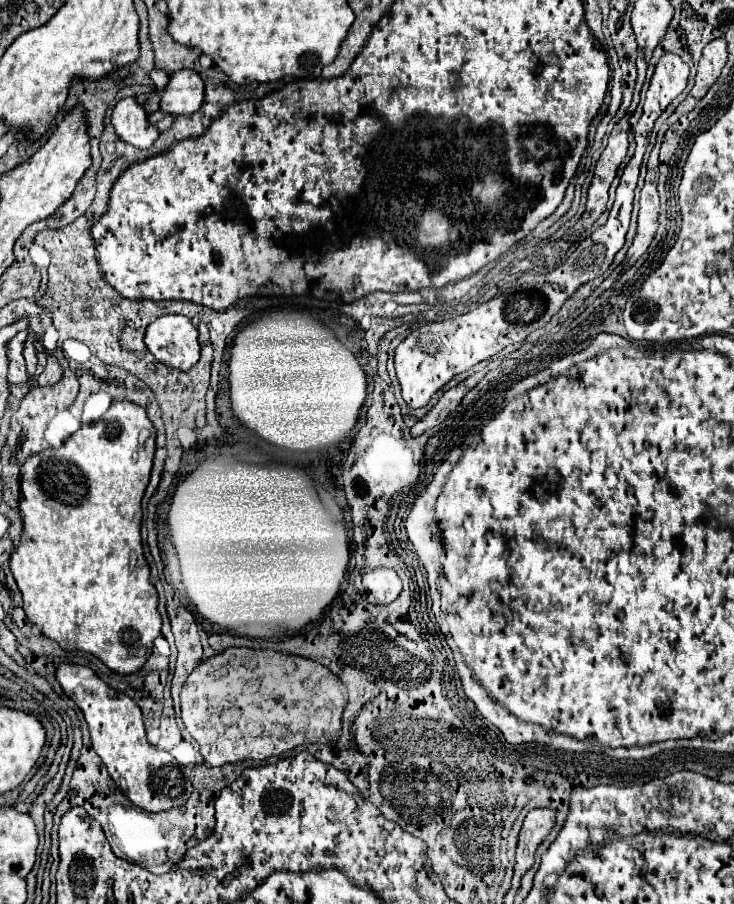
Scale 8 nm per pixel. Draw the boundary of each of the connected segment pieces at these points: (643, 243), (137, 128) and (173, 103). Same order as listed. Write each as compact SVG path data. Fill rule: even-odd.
M650 158L648 160L648 174L646 174L646 182L640 190L640 214L638 214L638 232L634 236L634 242L628 250L630 256L640 258L656 230L658 230L658 214L660 214L660 200L658 200L658 190L656 190L656 180L658 180L658 160Z
M136 98L120 100L112 110L110 122L116 136L136 148L150 148L158 138L158 128L146 120L146 112Z
M178 70L170 74L170 82L162 90L160 110L172 116L192 114L204 102L204 82L194 70Z

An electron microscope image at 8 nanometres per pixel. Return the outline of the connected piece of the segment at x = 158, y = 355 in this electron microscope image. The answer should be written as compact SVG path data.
M182 314L156 318L146 328L144 344L158 362L180 372L188 372L200 358L198 330L190 318Z

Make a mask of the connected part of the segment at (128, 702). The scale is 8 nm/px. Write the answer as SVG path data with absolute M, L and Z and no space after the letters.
M60 664L56 668L56 680L60 682L64 694L82 710L94 752L102 758L112 780L132 804L148 812L162 812L186 804L192 794L190 778L168 752L154 748L146 740L142 712L132 698L108 688L88 666Z

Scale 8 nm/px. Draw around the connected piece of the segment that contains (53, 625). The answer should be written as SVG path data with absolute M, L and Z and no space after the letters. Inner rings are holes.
M126 400L112 402L108 412L98 422L84 424L60 448L48 448L44 452L28 456L28 460L20 468L20 504L18 504L18 510L20 510L20 520L22 520L24 528L22 528L18 546L10 554L10 570L12 570L14 580L16 580L16 584L22 592L24 612L26 612L28 620L32 624L36 624L46 638L58 642L64 650L90 652L96 658L100 658L110 670L114 670L118 674L132 674L132 672L136 672L144 666L144 662L148 660L148 656L152 652L152 642L160 636L160 628L162 628L162 620L160 620L160 614L158 614L158 592L156 592L154 584L150 582L150 568L148 568L148 562L144 558L144 550L142 550L142 544L140 544L142 496L144 496L144 490L148 486L148 478L150 478L150 470L152 470L154 438L156 438L156 430L152 426L152 422L148 420L144 408L140 408L134 402L126 402ZM142 432L146 432L146 442L144 442L144 448L140 450L140 454L134 458L134 452L138 450L138 436Z

